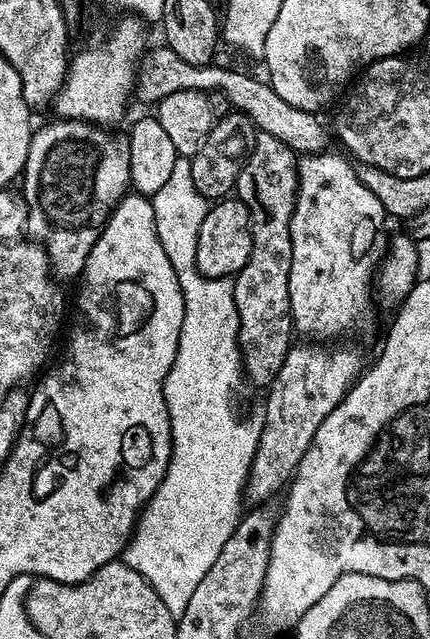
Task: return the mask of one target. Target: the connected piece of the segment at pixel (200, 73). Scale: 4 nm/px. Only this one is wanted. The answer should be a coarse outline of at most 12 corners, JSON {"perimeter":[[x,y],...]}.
{"perimeter":[[153,46],[135,94],[149,105],[179,91],[217,91],[301,156],[329,150],[315,111],[294,109],[263,78],[199,67]]}

